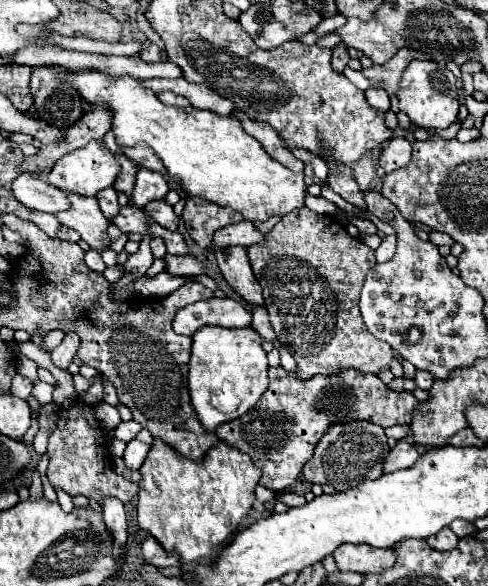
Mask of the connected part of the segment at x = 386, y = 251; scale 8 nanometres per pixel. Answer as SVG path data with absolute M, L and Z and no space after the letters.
M387 235L387 237L383 239L383 243L379 245L379 249L375 251L377 261L379 261L379 263L389 261L389 259L393 257L393 253L395 253L395 235Z

